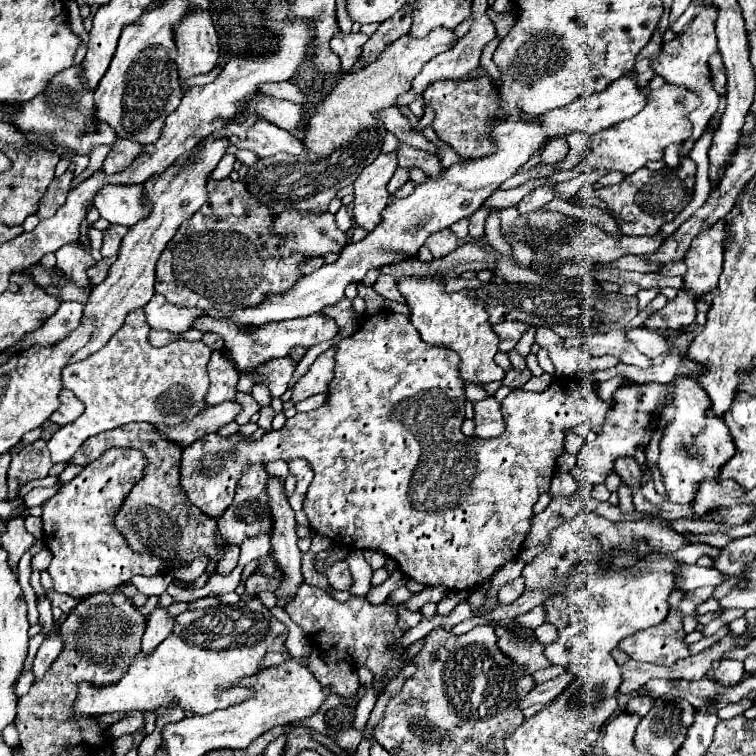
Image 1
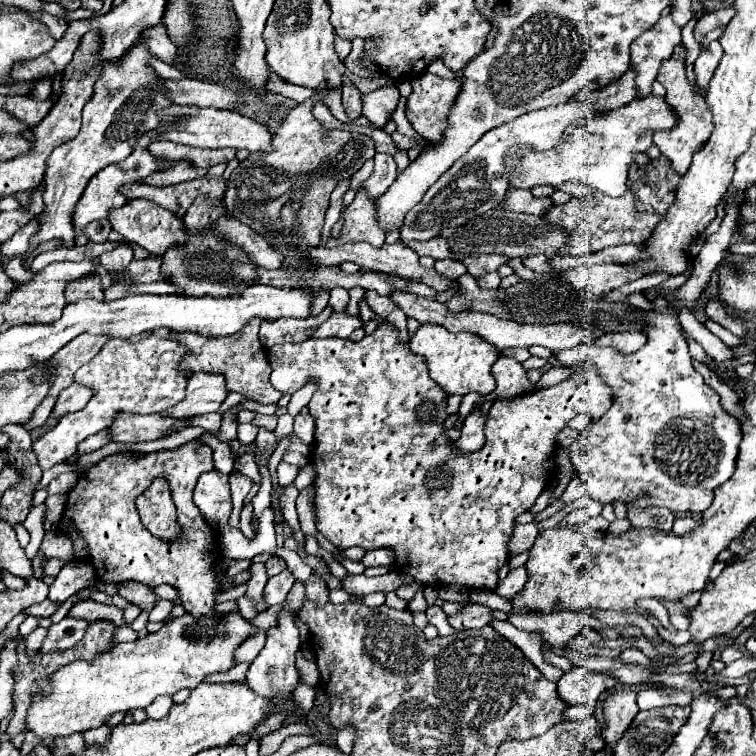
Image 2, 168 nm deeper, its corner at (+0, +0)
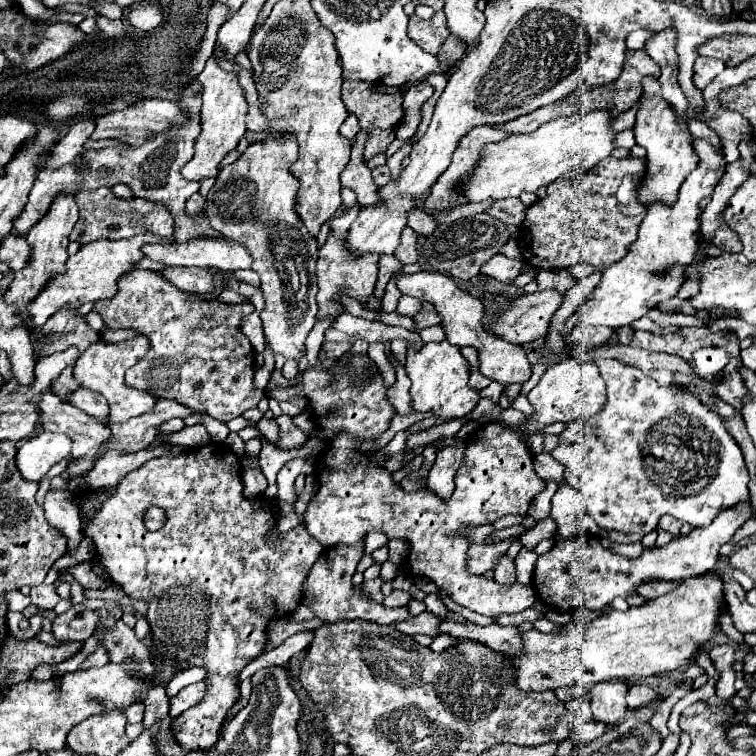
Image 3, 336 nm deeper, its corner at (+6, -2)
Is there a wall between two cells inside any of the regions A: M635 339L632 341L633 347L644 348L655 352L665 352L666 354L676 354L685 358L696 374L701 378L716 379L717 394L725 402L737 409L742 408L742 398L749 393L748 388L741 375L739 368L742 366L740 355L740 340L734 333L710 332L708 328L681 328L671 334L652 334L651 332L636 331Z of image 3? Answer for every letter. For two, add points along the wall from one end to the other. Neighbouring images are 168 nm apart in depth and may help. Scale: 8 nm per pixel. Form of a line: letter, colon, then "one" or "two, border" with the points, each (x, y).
A: one

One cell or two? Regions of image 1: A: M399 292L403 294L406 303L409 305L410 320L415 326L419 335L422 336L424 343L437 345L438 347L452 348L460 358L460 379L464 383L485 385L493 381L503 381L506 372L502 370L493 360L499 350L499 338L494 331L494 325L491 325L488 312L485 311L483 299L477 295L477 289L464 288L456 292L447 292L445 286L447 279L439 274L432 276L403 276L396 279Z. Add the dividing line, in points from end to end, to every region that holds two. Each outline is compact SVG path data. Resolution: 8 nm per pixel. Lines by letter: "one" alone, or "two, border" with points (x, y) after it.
A: one

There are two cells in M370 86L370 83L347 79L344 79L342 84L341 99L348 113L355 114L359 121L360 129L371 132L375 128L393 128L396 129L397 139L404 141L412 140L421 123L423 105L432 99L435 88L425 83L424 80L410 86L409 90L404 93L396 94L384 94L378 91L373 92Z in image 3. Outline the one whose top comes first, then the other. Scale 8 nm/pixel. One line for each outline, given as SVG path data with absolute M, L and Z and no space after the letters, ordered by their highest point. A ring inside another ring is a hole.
M344 79L341 99L348 113L355 114L360 129L396 129L403 117L403 93L384 94L371 91L371 84Z
M423 80L410 86L409 90L403 93L403 117L396 126L397 139L412 140L421 123L423 105L432 99L434 92L435 88Z

